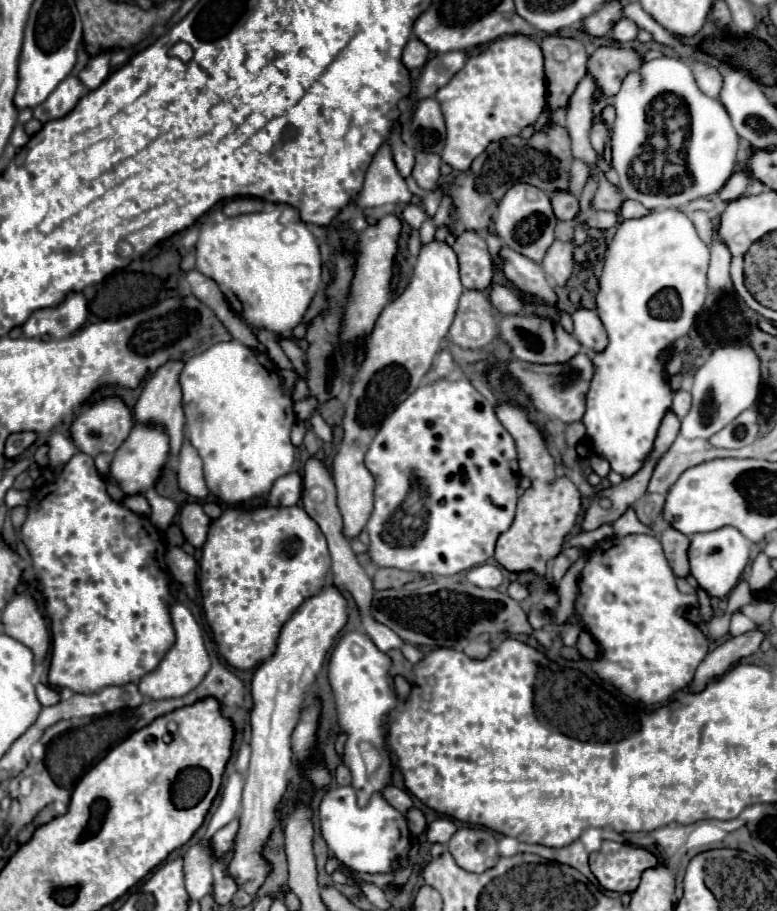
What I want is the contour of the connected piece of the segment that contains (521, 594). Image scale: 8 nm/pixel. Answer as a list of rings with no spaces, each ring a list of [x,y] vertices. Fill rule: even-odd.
[[[512,581],[510,587],[508,587],[508,595],[512,599],[516,599],[516,601],[522,601],[522,599],[528,597],[528,587],[522,585],[522,583],[518,583],[518,581]]]

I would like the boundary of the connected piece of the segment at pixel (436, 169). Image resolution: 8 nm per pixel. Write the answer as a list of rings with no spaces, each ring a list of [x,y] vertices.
[[[416,153],[412,177],[422,189],[434,189],[440,179],[440,157],[436,153]]]

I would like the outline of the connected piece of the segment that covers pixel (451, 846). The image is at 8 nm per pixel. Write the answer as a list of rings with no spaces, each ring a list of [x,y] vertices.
[[[458,829],[448,841],[448,851],[462,869],[472,873],[484,873],[486,869],[492,869],[500,859],[498,841],[490,829]]]

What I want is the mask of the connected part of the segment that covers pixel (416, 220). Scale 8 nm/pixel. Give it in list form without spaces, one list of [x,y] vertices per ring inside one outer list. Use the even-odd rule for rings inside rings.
[[[414,203],[406,205],[406,209],[402,211],[402,221],[404,221],[404,223],[408,223],[412,229],[418,229],[418,227],[422,225],[424,217],[426,217],[424,209],[422,209],[420,205],[414,205]]]

